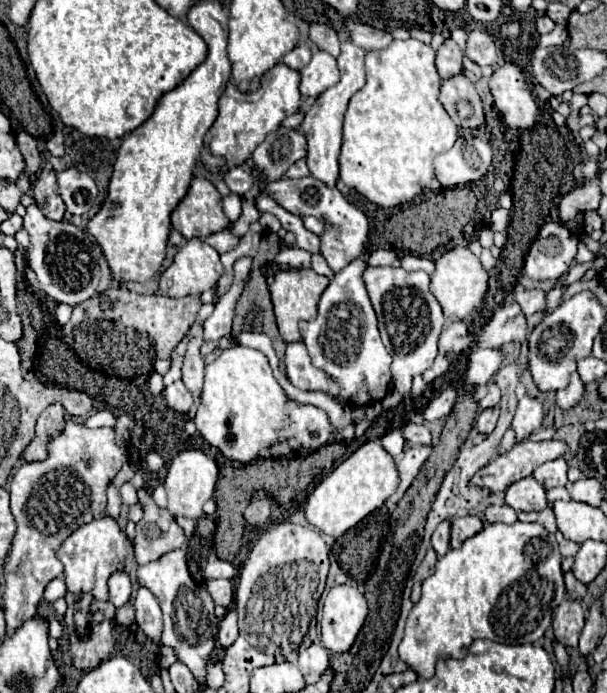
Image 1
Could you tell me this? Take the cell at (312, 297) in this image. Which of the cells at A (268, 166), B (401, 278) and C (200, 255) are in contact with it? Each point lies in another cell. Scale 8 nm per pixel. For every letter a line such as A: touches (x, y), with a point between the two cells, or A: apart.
A: apart
B: apart
C: apart

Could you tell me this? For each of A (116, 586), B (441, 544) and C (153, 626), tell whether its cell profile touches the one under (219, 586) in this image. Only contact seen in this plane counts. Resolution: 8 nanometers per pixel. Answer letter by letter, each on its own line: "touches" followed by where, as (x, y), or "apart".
A: apart
B: apart
C: apart

